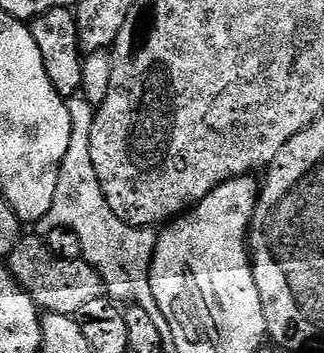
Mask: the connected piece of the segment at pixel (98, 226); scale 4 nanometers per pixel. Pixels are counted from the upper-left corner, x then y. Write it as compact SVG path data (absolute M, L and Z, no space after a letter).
M75 96L67 101L66 107L74 121L74 135L70 141L70 151L62 162L62 194L66 198L54 197L58 206L52 204L54 214L43 216L46 222L54 222L58 229L64 229L62 218L70 222L70 229L79 234L82 255L89 266L98 269L106 283L111 299L132 298L133 303L148 312L163 336L171 333L170 321L156 304L156 296L150 287L150 272L154 264L154 249L158 244L158 234L145 226L132 226L112 210L98 179L92 160L92 128L94 127L95 107L87 98Z

